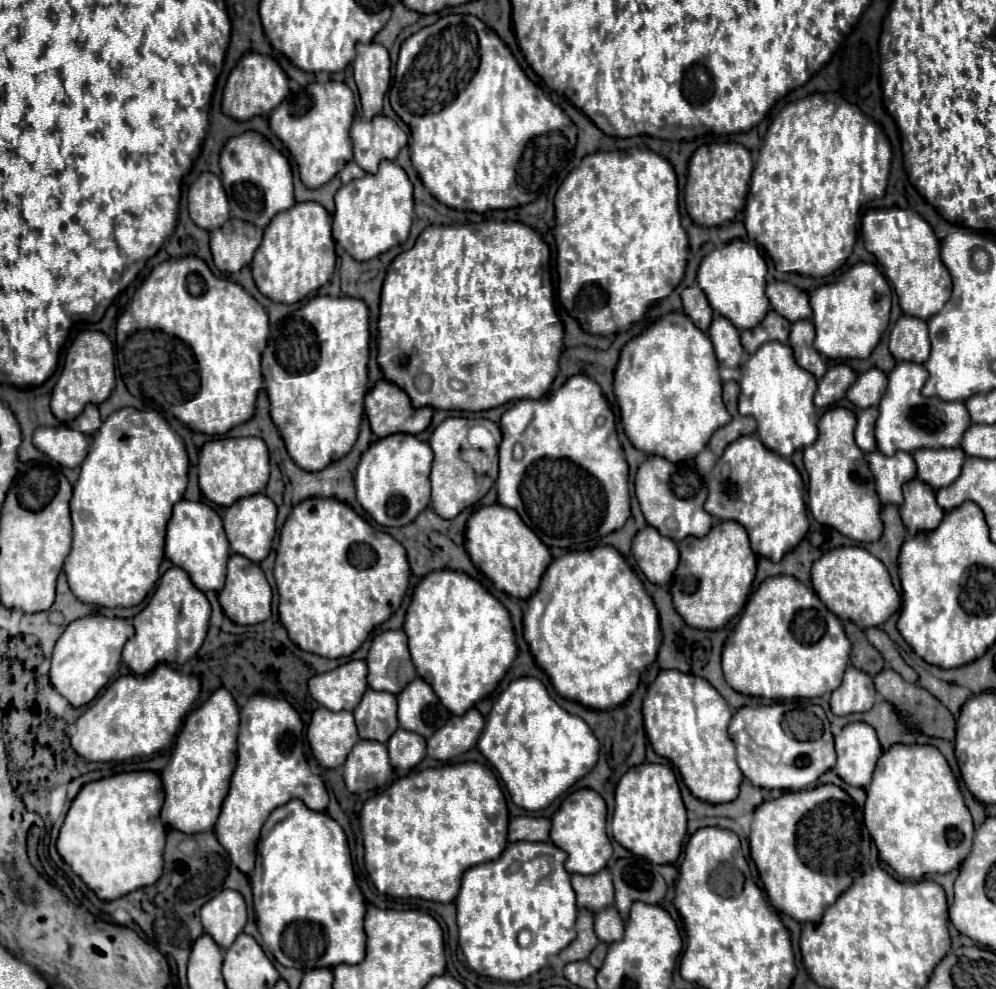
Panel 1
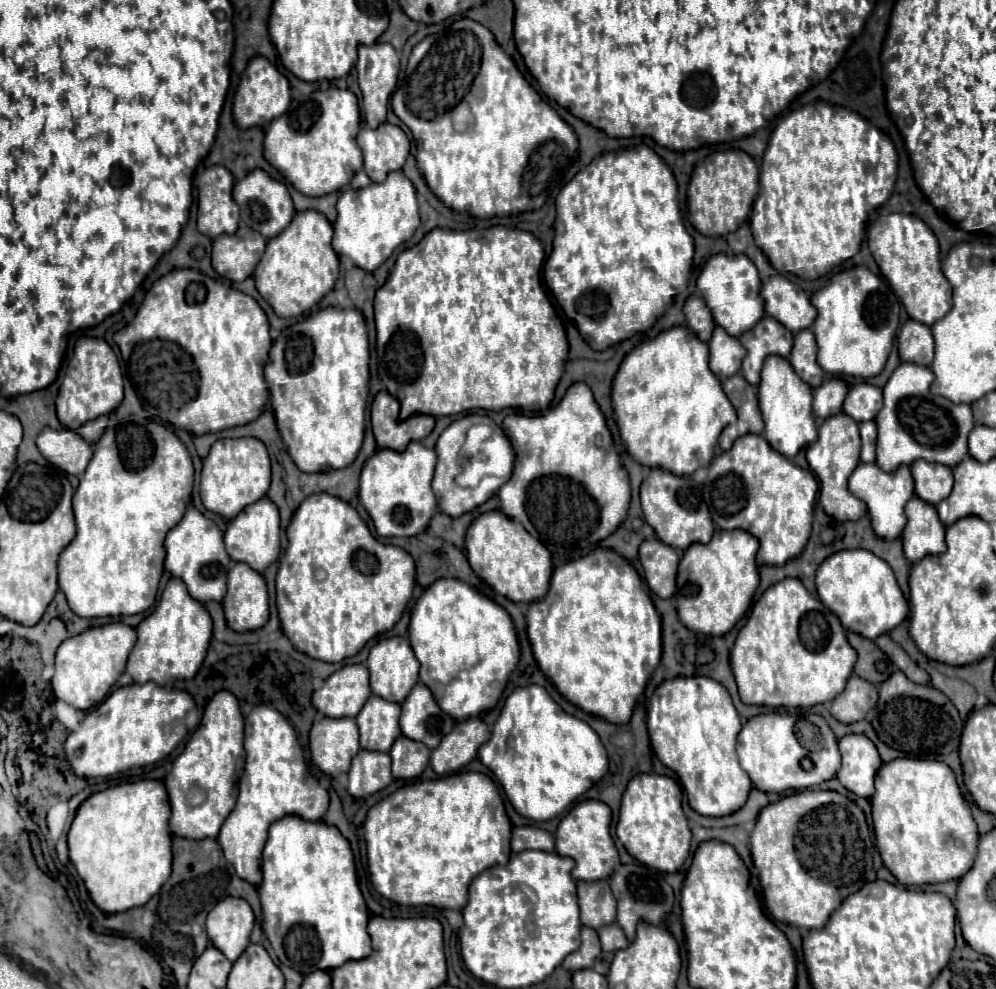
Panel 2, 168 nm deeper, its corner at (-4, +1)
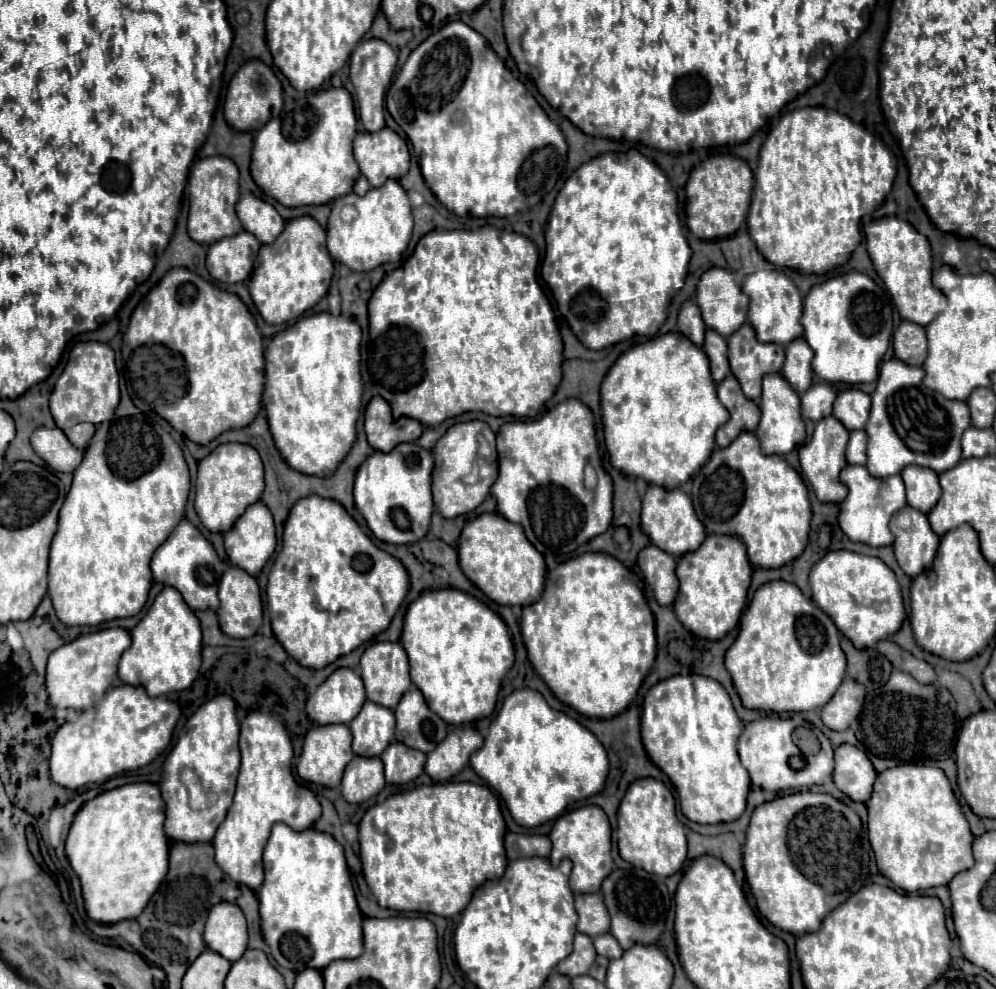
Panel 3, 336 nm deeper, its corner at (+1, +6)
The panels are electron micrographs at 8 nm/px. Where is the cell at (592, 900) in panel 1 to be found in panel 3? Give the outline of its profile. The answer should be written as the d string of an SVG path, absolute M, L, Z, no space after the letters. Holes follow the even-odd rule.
M601 891L575 895L575 909L579 913L577 931L587 933L589 937L597 937L609 931L609 913Z

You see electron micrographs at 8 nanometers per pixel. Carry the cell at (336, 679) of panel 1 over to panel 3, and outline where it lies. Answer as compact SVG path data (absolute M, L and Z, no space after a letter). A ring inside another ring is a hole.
M351 667L335 669L307 699L307 715L317 725L349 723L365 703L365 687Z

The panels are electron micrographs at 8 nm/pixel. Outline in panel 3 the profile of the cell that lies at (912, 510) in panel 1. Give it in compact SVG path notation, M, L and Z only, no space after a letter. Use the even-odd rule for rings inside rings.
M905 505L893 515L891 531L895 535L897 563L909 577L915 577L933 563L939 535L931 529L925 513Z

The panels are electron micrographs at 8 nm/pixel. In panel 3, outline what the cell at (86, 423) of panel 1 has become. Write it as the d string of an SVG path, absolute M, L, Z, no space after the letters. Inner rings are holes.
M77 423L73 429L65 431L69 441L73 441L73 445L77 445L77 449L85 449L87 443L91 441L93 433L95 433L95 425L93 423Z

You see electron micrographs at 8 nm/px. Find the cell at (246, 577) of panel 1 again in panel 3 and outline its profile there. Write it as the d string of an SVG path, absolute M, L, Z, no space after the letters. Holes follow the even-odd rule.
M229 567L219 583L219 625L229 637L251 637L261 625L261 591L253 575L239 567Z

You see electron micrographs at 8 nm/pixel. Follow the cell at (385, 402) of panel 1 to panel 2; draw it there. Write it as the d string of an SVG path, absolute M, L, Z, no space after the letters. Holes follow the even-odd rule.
M388 392L376 394L370 406L372 430L376 436L376 444L388 450L406 450L406 446L414 440L424 440L432 428L432 416L412 416L408 420L398 418L398 400L392 398Z

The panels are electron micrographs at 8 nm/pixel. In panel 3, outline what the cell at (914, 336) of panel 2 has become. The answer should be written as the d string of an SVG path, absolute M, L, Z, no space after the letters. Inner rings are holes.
M901 321L893 335L895 357L907 365L923 365L927 357L927 337L925 329L911 321Z

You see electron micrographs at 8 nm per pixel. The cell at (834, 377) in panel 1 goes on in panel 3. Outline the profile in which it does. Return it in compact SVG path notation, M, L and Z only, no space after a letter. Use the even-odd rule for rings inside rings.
M815 383L801 395L801 415L805 419L819 421L831 415L837 393L829 383Z

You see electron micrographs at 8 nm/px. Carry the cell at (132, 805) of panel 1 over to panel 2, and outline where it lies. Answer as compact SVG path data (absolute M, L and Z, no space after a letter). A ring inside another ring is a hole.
M140 780L132 784L120 784L104 792L92 794L76 812L76 818L68 832L70 860L76 866L76 872L86 884L86 890L94 904L104 914L118 914L130 908L144 906L170 878L172 866L172 834L168 830L170 802L168 792L158 780Z

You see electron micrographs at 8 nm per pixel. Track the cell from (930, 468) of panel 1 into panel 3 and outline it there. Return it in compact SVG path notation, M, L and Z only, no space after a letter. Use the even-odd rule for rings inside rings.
M907 465L901 471L901 477L907 489L907 503L923 513L929 513L929 509L933 509L941 497L939 475L929 467Z

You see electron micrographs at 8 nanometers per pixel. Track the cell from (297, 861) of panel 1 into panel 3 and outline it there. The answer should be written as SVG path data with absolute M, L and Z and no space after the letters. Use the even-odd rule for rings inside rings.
M275 823L271 829L271 837L265 845L263 865L265 865L265 881L257 895L261 913L261 931L265 943L271 949L271 955L281 967L287 967L295 973L307 967L321 971L335 959L355 959L363 953L363 931L361 931L363 913L357 907L343 847L329 833L321 833L313 827L305 831L295 831L285 823Z

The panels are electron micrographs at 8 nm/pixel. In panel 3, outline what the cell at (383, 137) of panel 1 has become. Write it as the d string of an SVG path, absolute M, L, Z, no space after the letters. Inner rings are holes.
M389 127L377 133L357 133L353 149L359 169L371 187L381 187L389 177L399 179L409 171L407 143Z

